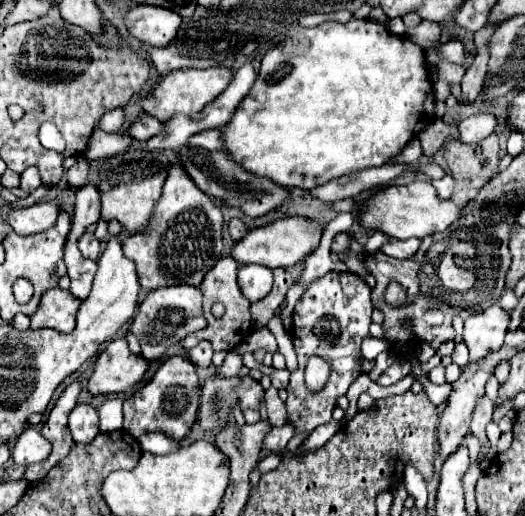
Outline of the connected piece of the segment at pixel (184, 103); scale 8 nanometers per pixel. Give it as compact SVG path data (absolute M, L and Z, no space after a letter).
M212 67L212 69L186 69L186 71L172 71L164 75L152 89L150 97L142 101L144 113L152 113L158 121L168 121L174 113L186 113L194 115L200 113L208 103L212 103L232 81L232 71L224 67Z

